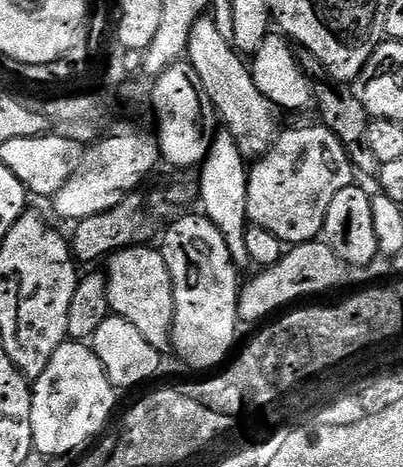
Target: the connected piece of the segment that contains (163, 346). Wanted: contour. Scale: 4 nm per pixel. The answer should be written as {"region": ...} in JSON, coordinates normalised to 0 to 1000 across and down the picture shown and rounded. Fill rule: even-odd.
{"region":[[[365,527],[308,529],[263,557],[266,655],[273,672],[295,675],[337,700],[380,747],[414,756],[427,749],[424,687],[434,666],[424,595],[402,535],[385,531],[382,537]]]}

